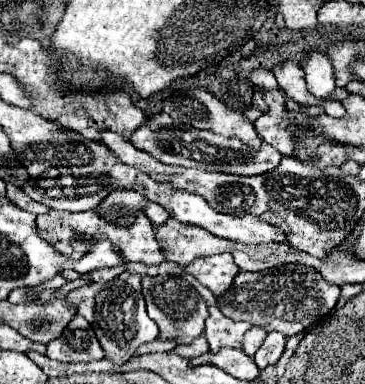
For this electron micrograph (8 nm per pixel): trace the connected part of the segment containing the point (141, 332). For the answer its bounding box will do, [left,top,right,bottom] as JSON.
[68,273,158,367]

